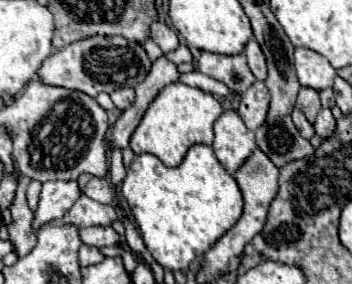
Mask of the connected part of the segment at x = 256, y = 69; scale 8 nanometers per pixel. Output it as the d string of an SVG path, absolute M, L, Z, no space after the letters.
M249 39L247 45L245 45L245 55L247 55L247 63L249 63L249 69L253 71L253 75L259 79L259 81L265 81L267 77L267 67L265 67L265 57L261 53L261 47L255 39Z

